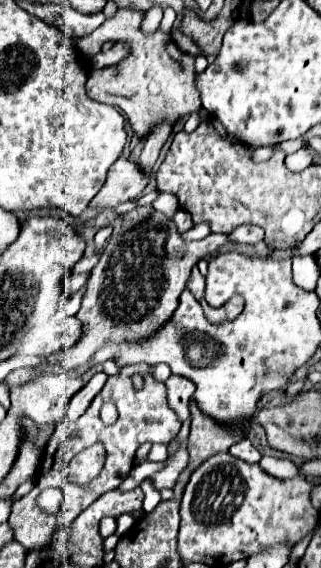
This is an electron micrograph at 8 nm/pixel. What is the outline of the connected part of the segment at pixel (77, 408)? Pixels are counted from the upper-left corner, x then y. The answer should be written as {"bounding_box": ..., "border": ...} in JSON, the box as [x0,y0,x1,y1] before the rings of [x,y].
{"bounding_box":[65,373,107,421],"border":[[[95,373],[93,379],[71,399],[71,403],[69,403],[69,407],[67,407],[65,419],[69,419],[69,421],[79,419],[79,417],[87,411],[87,407],[91,405],[93,397],[103,389],[105,381],[107,381],[107,375],[105,375],[105,373]]]}

